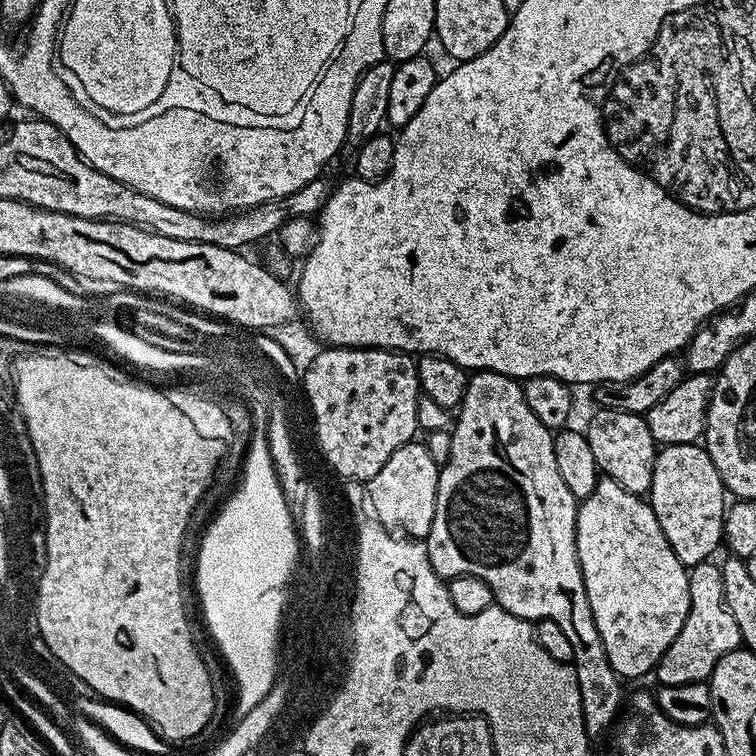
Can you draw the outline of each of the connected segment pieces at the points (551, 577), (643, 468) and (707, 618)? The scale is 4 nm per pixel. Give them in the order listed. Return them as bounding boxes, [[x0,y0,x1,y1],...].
[[426,370,626,737],[586,408,658,496],[654,564,741,686]]

